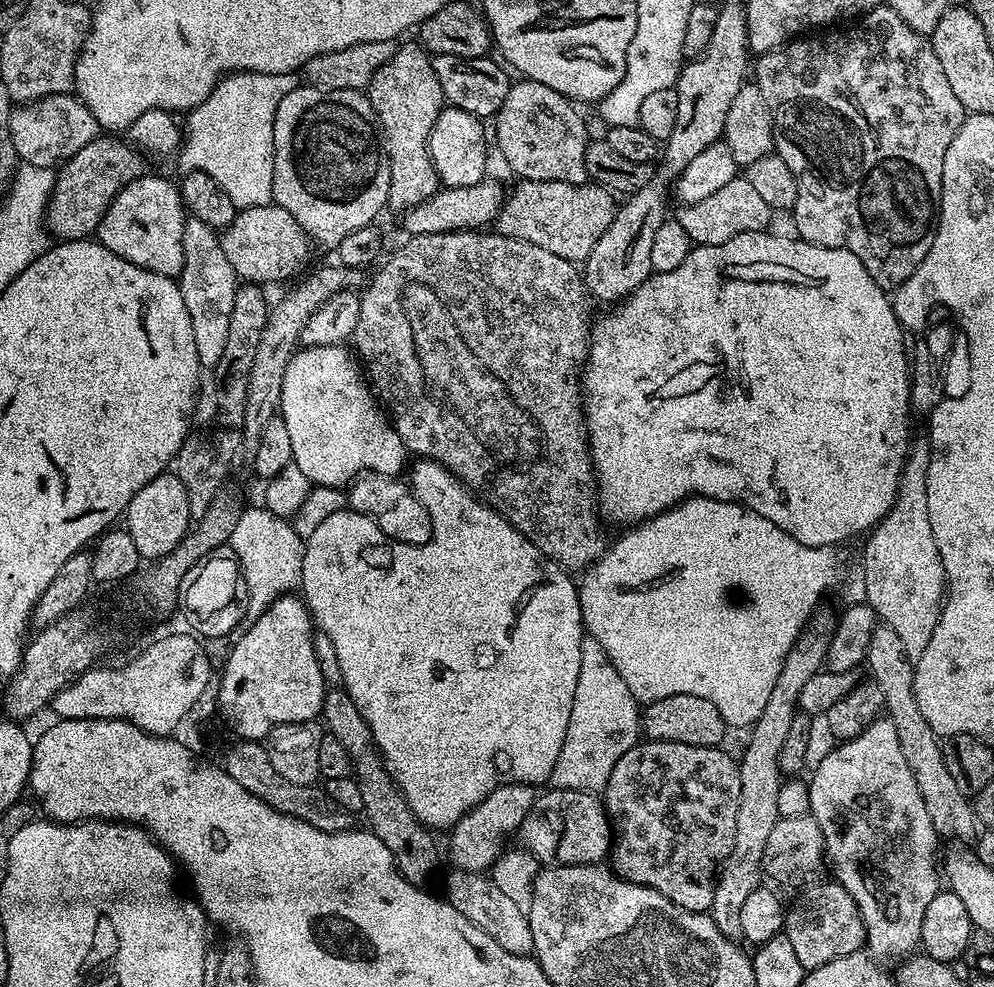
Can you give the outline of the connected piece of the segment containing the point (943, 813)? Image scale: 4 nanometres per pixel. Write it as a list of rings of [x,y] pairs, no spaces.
[[[884,623],[872,631],[866,668],[872,671],[871,683],[882,690],[884,712],[887,719],[894,722],[894,730],[898,730],[898,746],[902,746],[902,754],[906,757],[906,766],[910,766],[910,774],[914,774],[914,782],[918,782],[918,794],[922,794],[922,802],[926,802],[926,810],[930,814],[930,822],[934,822],[937,837],[971,837],[973,833],[969,829],[968,808],[965,808],[964,800],[961,800],[956,786],[944,770],[946,762],[941,741],[930,722],[922,718],[918,698],[914,698],[914,662],[906,654],[898,634],[894,634],[894,630]]]

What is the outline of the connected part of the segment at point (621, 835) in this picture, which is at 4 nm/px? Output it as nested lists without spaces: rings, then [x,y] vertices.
[[[645,739],[636,743],[626,754],[622,754],[610,773],[609,782],[602,791],[602,799],[606,805],[609,817],[614,818],[615,827],[618,829],[618,842],[613,843],[610,849],[610,867],[616,875],[623,880],[632,880],[642,886],[650,886],[661,892],[670,902],[678,907],[685,908],[688,912],[708,912],[714,902],[716,878],[724,859],[734,850],[734,834],[738,830],[738,802],[742,794],[740,781],[740,765],[723,752],[723,747],[690,746],[682,742],[666,742],[665,740]]]

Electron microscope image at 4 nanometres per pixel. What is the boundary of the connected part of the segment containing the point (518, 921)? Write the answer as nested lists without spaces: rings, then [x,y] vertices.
[[[452,870],[448,876],[446,899],[454,906],[454,910],[458,910],[458,914],[462,914],[462,918],[474,922],[478,930],[490,937],[500,951],[519,956],[533,955],[534,934],[530,934],[527,912],[518,910],[518,905],[506,893],[498,890],[498,886],[494,886],[491,875]]]

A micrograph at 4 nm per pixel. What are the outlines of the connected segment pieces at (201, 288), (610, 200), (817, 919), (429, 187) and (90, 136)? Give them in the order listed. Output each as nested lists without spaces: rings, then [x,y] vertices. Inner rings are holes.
[[[185,219],[182,244],[184,265],[178,277],[182,302],[186,302],[186,310],[190,310],[190,326],[194,326],[194,347],[198,350],[201,369],[212,370],[218,358],[222,358],[222,350],[226,346],[238,277],[226,254],[222,254],[217,229],[206,226],[206,222]]]
[[[520,180],[517,185],[513,192],[511,189],[504,207],[496,216],[495,231],[534,246],[542,246],[542,250],[550,250],[550,254],[558,254],[558,258],[573,262],[587,260],[598,238],[606,234],[606,226],[610,226],[616,217],[617,197],[595,182],[571,184]]]
[[[817,882],[805,887],[800,896],[787,909],[782,934],[790,938],[790,946],[794,946],[794,954],[798,962],[806,970],[826,966],[826,962],[834,962],[834,958],[854,954],[865,947],[864,916],[858,910],[854,898],[841,884],[835,882]]]
[[[419,43],[400,44],[396,53],[374,74],[366,89],[375,123],[390,162],[390,190],[387,207],[407,210],[426,202],[442,185],[428,149],[430,130],[446,106],[432,56]]]
[[[72,94],[44,96],[40,100],[21,103],[13,107],[10,118],[10,134],[17,157],[25,164],[43,168],[67,162],[74,154],[78,154],[78,150],[82,150],[82,146],[101,135],[101,132],[94,114],[90,114],[87,106]]]

